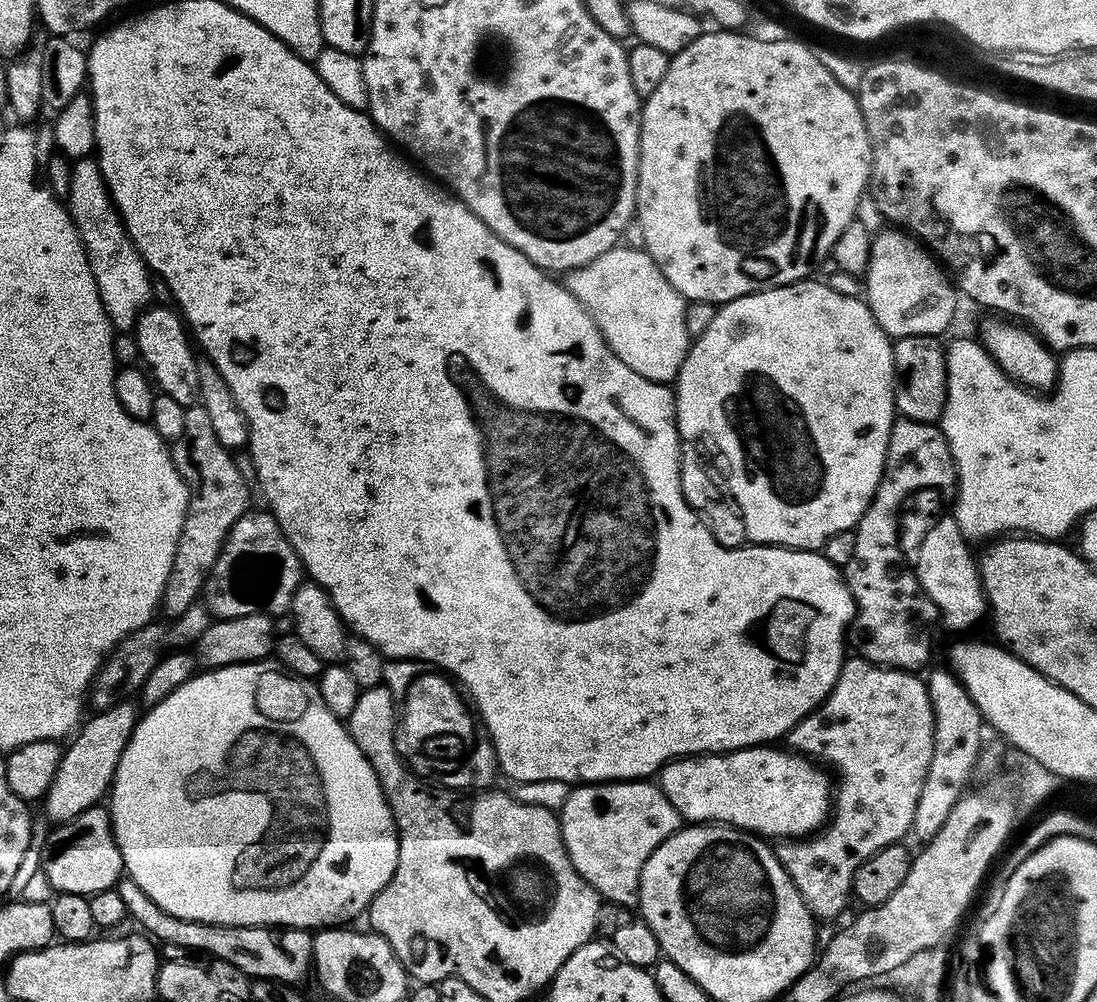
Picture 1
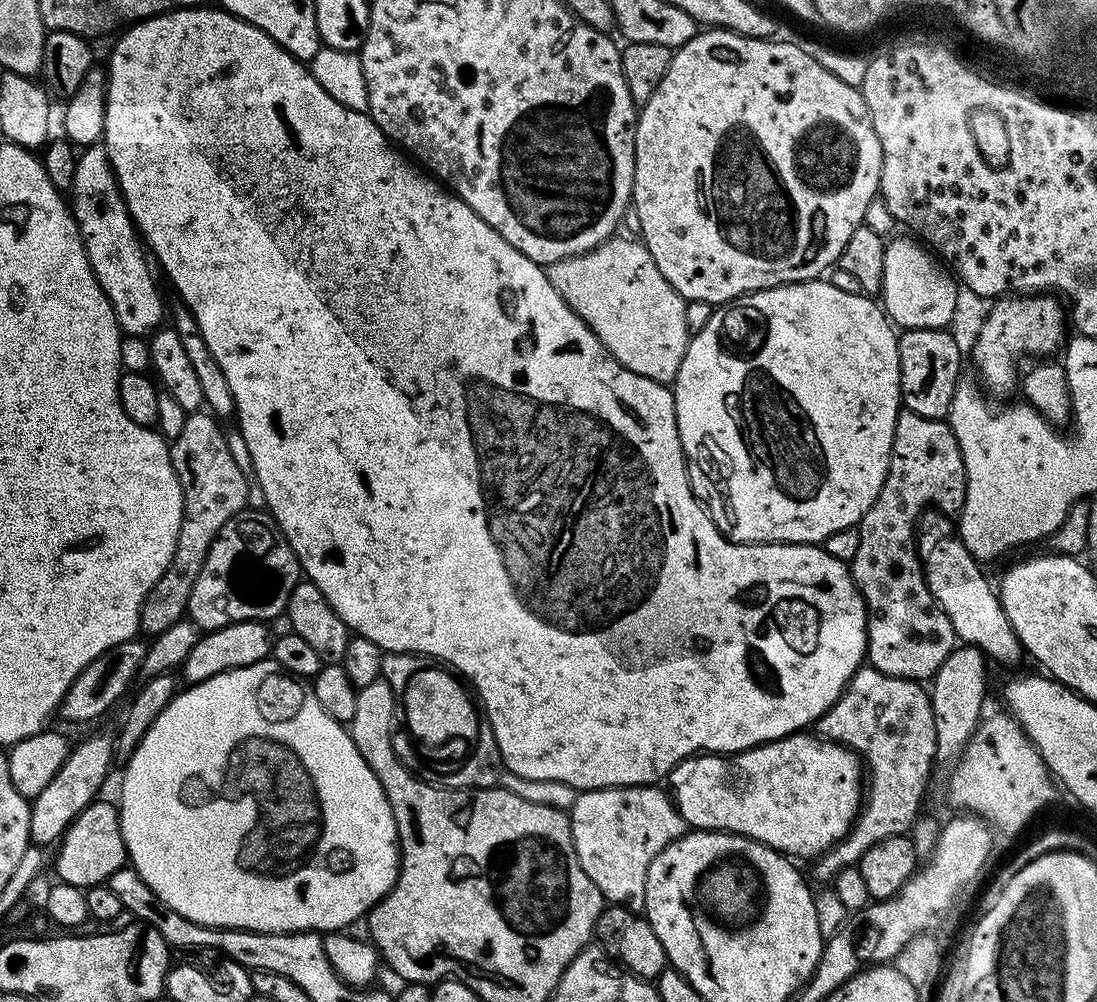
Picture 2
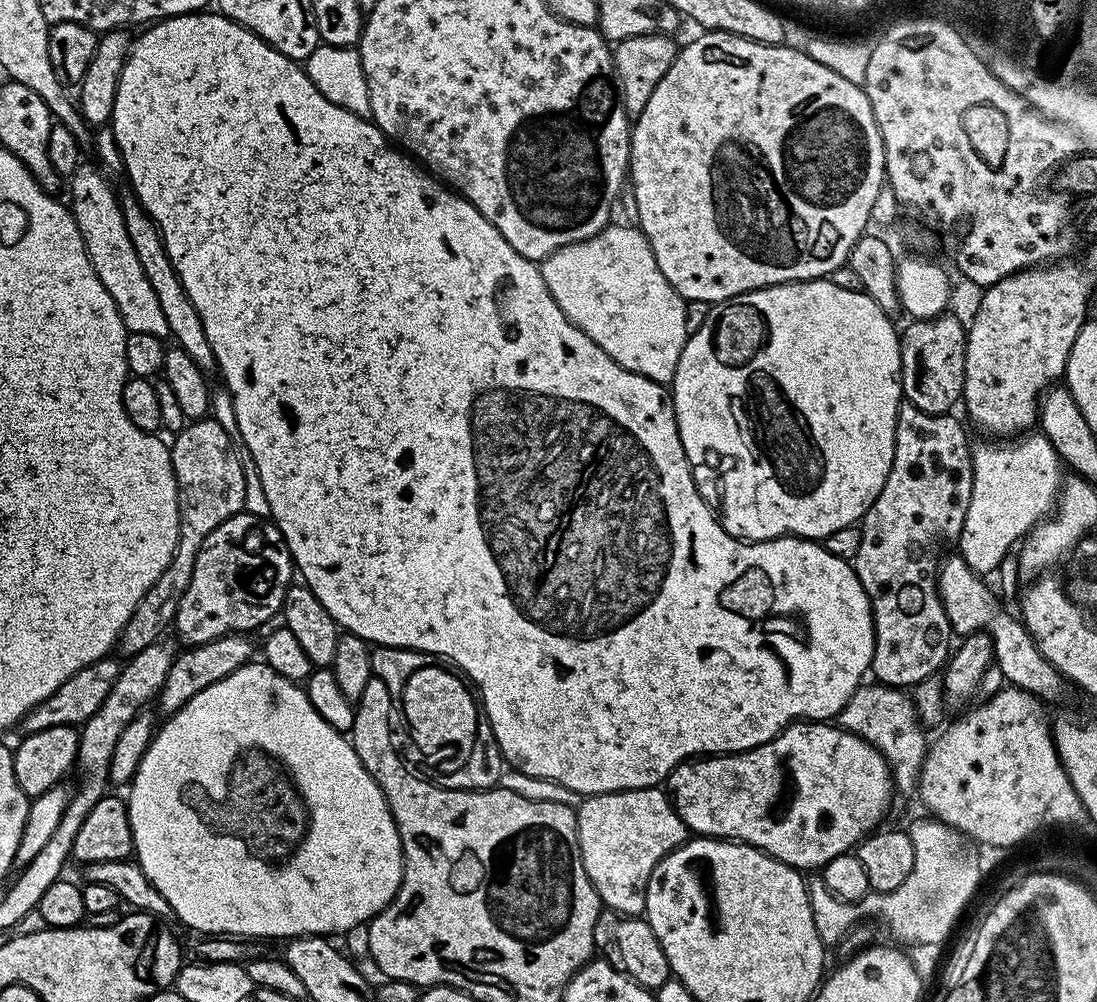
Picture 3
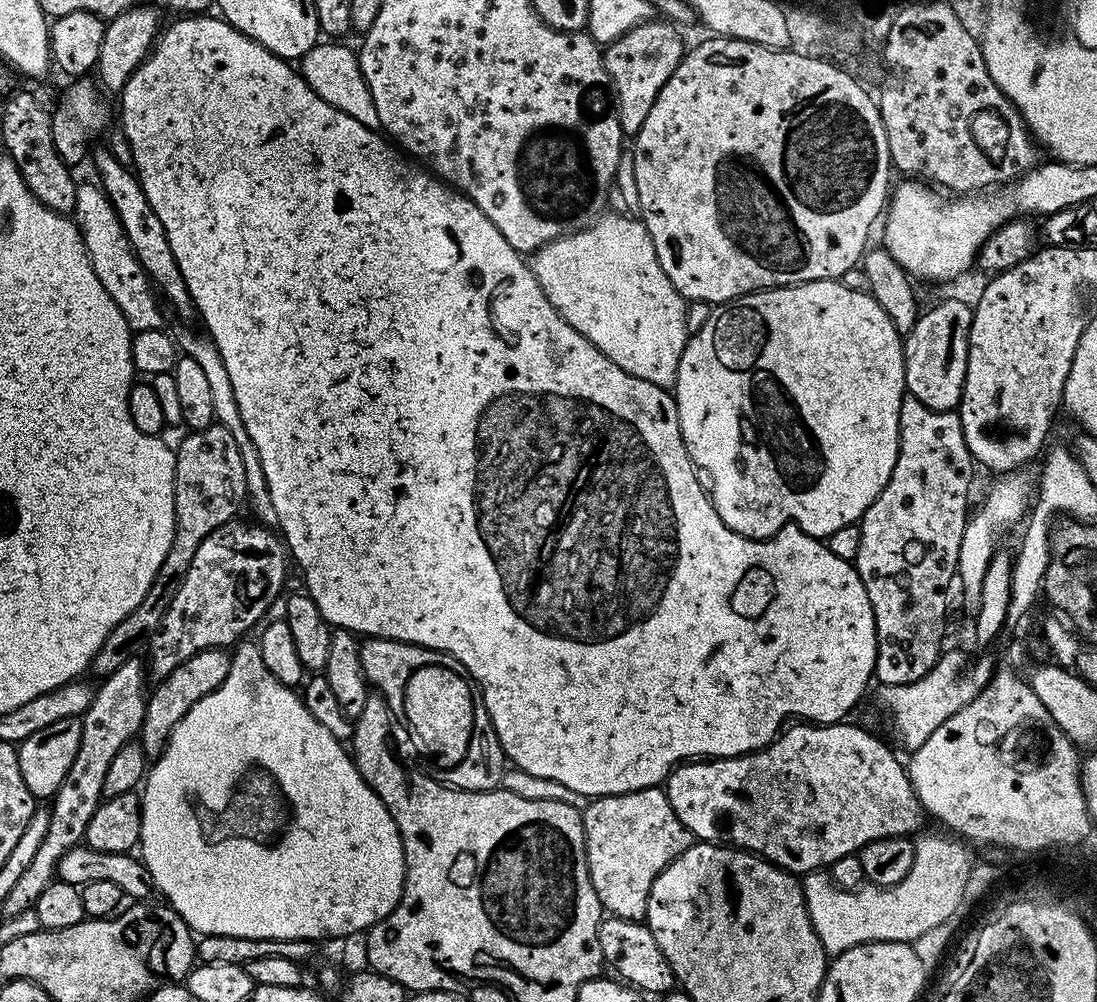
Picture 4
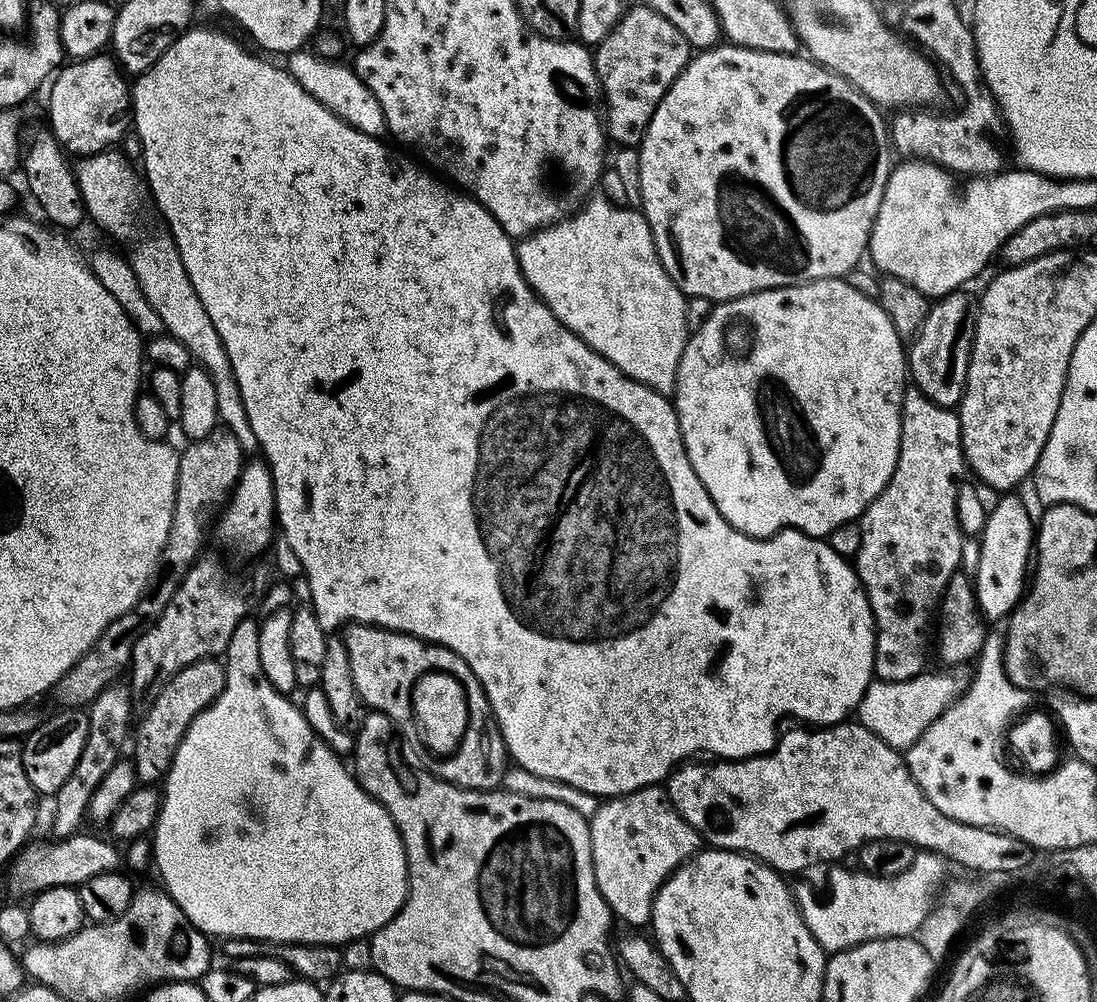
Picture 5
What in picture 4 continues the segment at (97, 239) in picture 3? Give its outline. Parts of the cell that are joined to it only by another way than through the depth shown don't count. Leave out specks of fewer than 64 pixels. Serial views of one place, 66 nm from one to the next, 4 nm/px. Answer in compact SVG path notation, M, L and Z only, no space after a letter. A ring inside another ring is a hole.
M95 183L92 184L79 185L74 211L76 226L84 239L84 248L88 252L90 266L94 274L98 274L98 282L106 286L106 294L110 294L118 310L122 310L133 333L163 329L164 312L156 305L158 296L154 291L154 284L136 260L114 206L111 205L102 188Z

